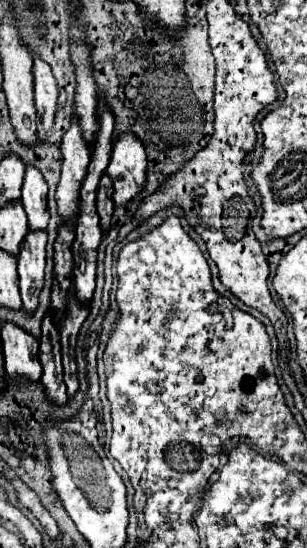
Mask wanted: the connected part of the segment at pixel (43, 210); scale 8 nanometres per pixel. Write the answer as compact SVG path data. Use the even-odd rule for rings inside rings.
M35 167L25 169L25 183L21 195L23 209L27 213L29 231L47 231L49 211L47 211L47 183Z

